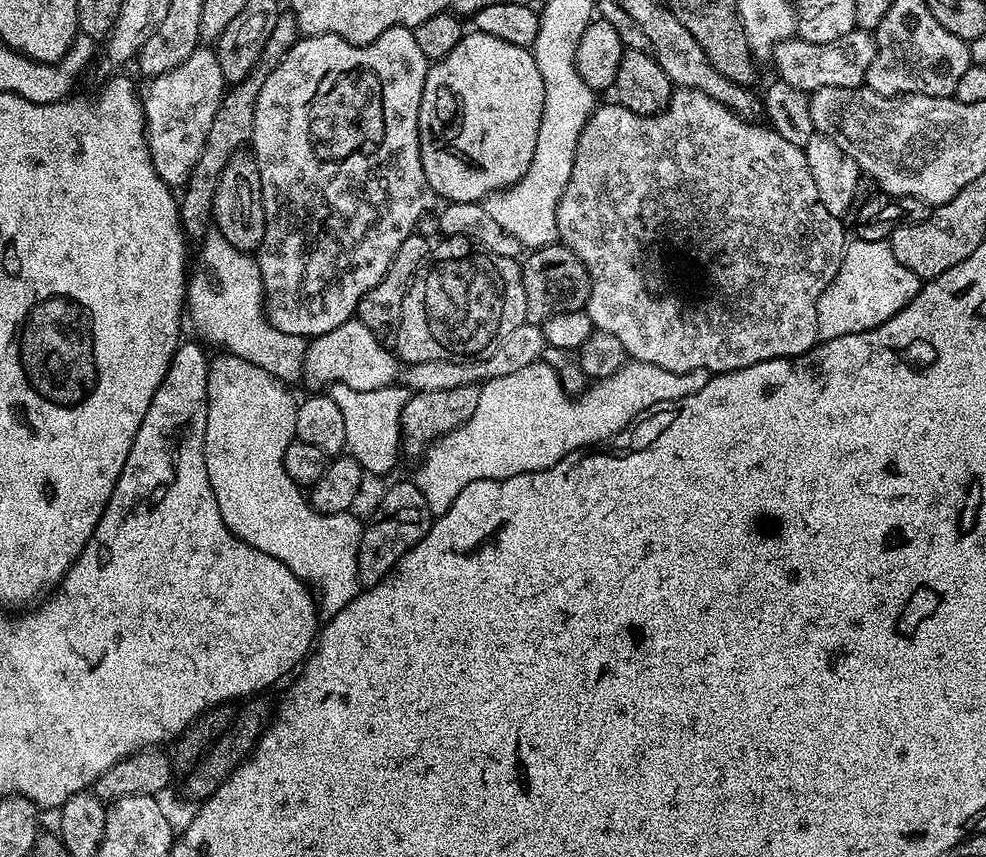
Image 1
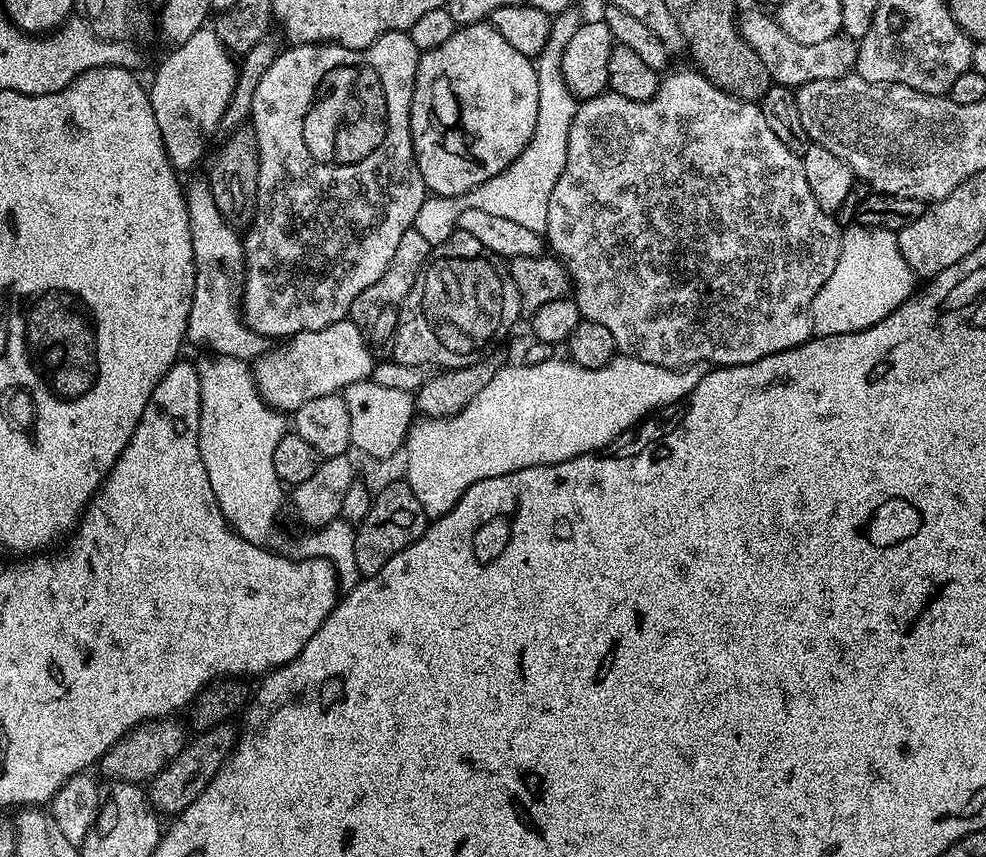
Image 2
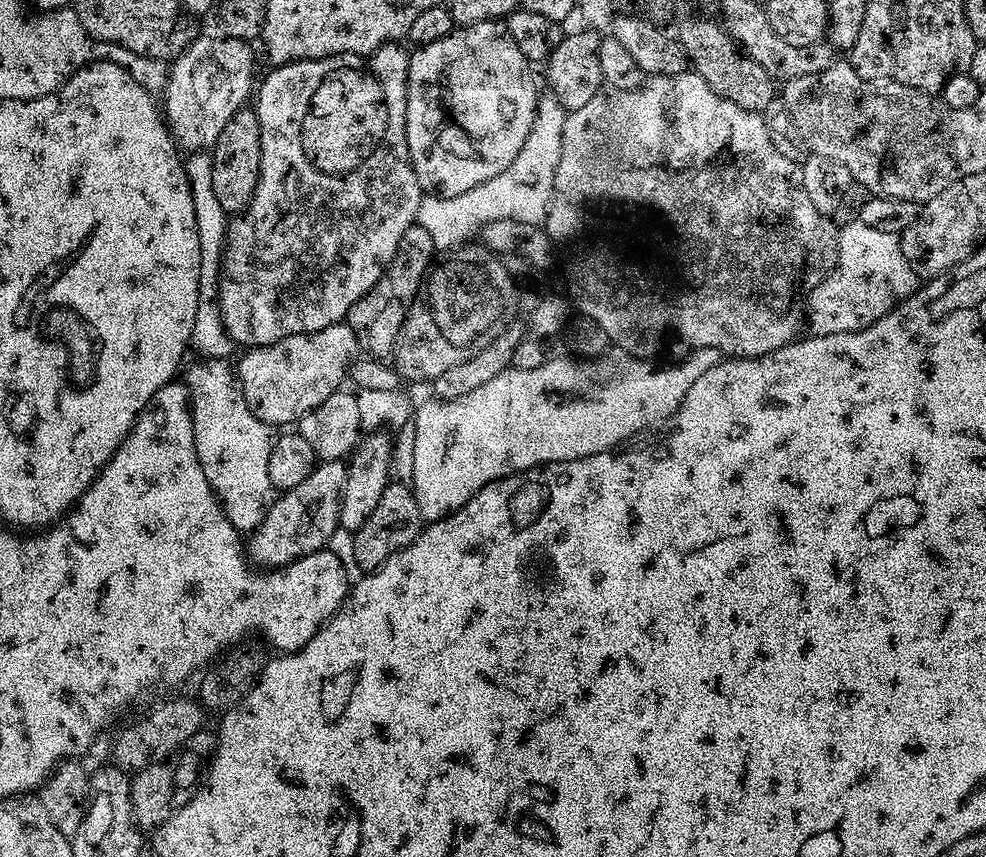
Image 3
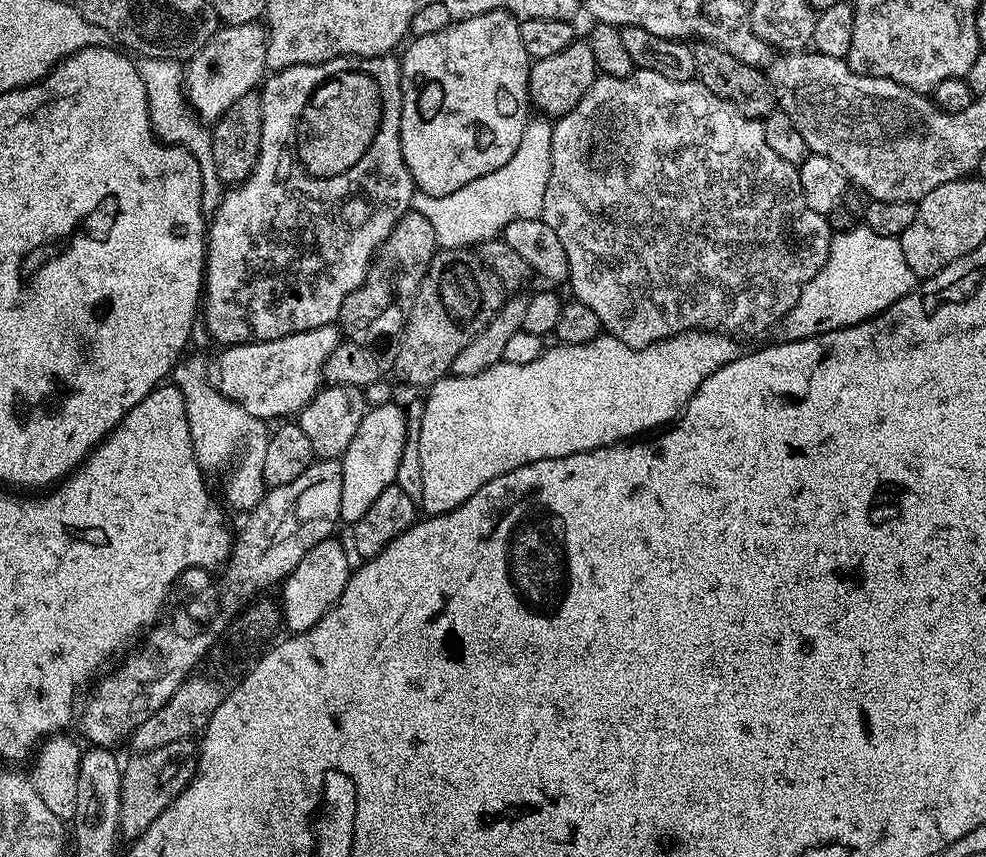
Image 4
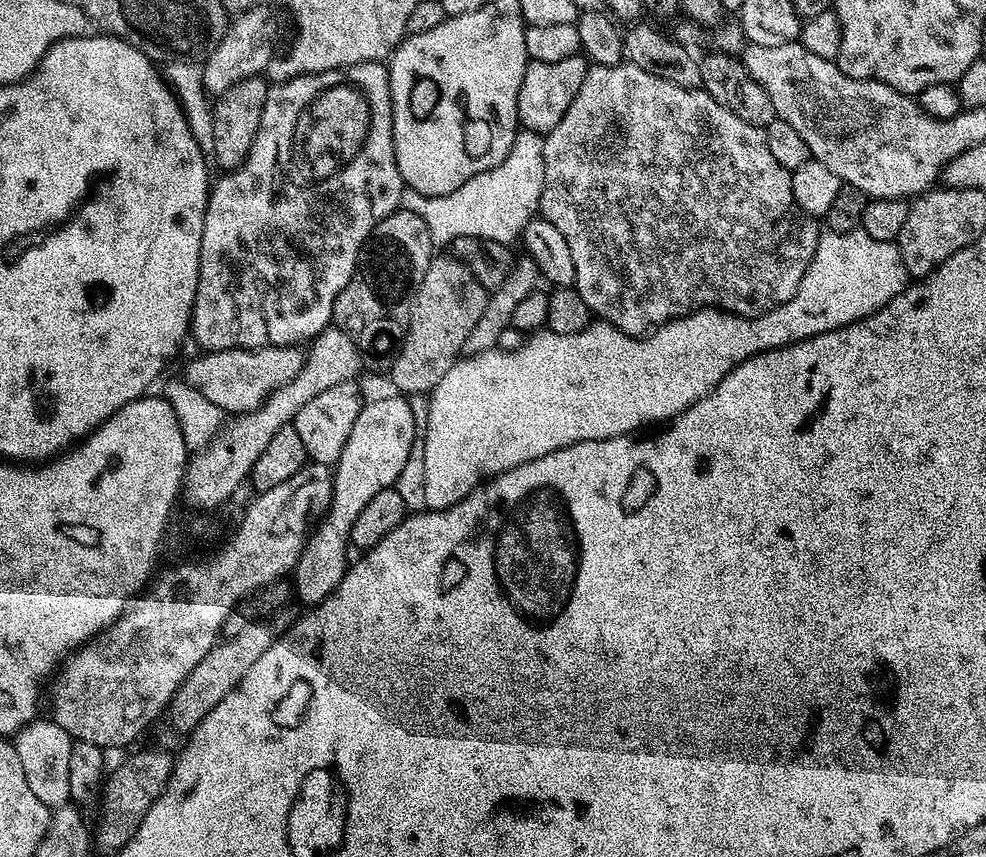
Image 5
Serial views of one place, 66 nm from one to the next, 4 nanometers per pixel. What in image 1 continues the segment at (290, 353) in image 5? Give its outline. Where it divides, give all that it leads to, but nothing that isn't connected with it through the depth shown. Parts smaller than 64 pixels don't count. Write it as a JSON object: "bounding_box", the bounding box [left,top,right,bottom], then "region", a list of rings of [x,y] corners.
{"bounding_box":[302,318,398,391],"region":[[[353,318],[342,322],[342,326],[315,337],[305,347],[302,380],[308,384],[325,384],[325,386],[341,384],[350,387],[352,390],[377,391],[397,383],[398,368],[396,372],[396,364],[398,365],[398,357],[395,351],[385,341],[378,339],[362,321]]]}

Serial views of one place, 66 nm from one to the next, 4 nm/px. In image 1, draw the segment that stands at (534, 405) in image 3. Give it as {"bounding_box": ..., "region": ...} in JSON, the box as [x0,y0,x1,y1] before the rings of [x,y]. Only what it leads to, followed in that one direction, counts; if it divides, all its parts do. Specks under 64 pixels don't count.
{"bounding_box":[414,360,705,517],"region":[[[632,360],[624,364],[618,374],[610,374],[610,378],[595,381],[573,398],[565,392],[559,374],[551,365],[537,362],[524,366],[514,374],[484,381],[474,414],[470,414],[465,424],[458,426],[450,434],[438,437],[428,446],[428,451],[422,457],[424,465],[414,475],[414,482],[418,490],[422,490],[422,498],[426,498],[433,517],[441,516],[446,514],[446,510],[450,510],[454,498],[458,498],[460,491],[470,486],[470,482],[505,480],[518,474],[546,470],[566,454],[603,445],[600,444],[603,440],[618,435],[628,423],[629,427],[633,421],[651,413],[657,406],[694,394],[703,386],[705,379],[703,368],[689,372],[667,372],[641,360]]]}

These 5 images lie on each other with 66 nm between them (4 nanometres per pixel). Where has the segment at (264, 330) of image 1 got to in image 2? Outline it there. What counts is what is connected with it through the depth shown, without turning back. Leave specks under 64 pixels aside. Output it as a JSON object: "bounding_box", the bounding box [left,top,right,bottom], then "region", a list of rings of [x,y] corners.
{"bounding_box":[183,180,270,362],"region":[[[192,180],[183,185],[186,214],[190,222],[190,242],[194,246],[194,294],[188,319],[189,345],[205,348],[214,356],[229,356],[255,362],[269,351],[270,344],[244,324],[242,289],[244,287],[244,242],[241,233],[222,218],[214,203],[211,183]]]}

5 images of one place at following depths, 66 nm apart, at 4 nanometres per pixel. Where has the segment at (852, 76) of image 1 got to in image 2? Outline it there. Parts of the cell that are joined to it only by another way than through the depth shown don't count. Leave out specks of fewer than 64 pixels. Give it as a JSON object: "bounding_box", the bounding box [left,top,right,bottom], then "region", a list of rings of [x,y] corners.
{"bounding_box":[738,8,857,90],"region":[[[748,8],[745,12],[743,9],[738,16],[738,27],[750,50],[762,58],[772,83],[780,84],[783,88],[795,90],[806,82],[837,80],[855,69],[857,41],[843,34],[826,38],[826,42],[797,42],[795,38],[790,38],[790,34],[786,34],[786,30],[782,30],[782,26],[771,15],[766,16],[758,8]]]}

